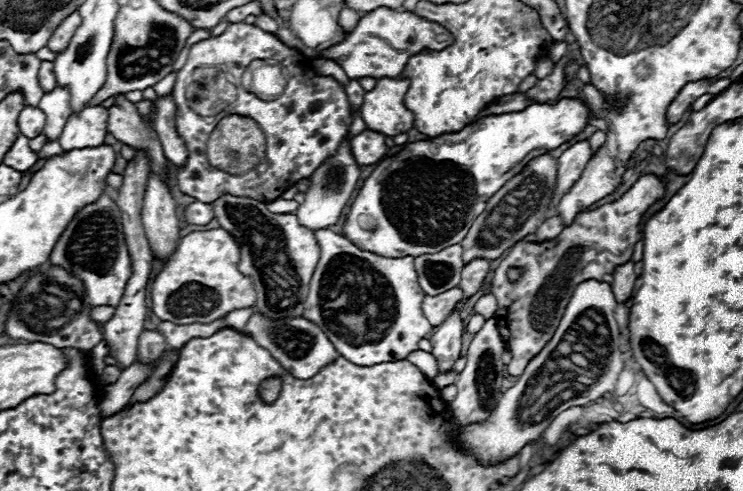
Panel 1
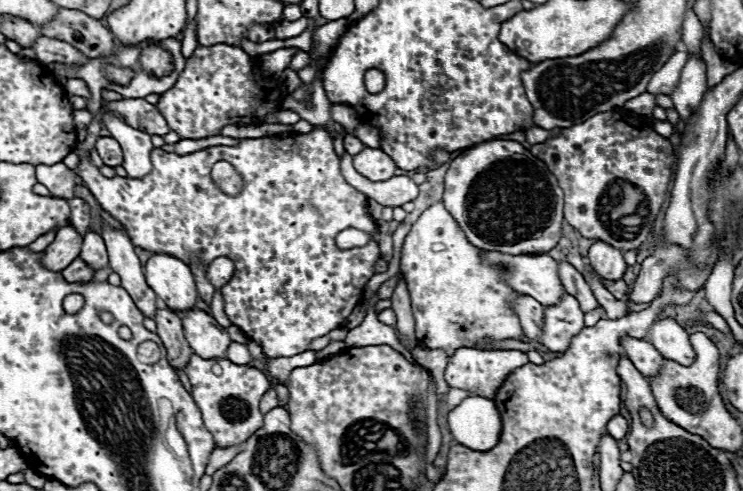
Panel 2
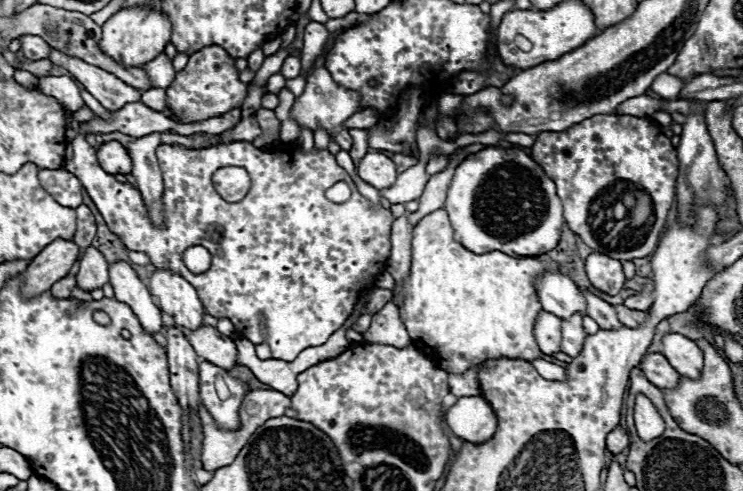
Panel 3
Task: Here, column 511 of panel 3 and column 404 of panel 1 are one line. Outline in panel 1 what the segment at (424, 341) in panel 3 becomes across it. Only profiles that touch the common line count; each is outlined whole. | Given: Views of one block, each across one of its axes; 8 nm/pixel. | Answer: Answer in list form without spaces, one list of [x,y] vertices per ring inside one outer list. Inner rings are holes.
[[[320,228],[314,230],[316,242],[320,246],[320,260],[316,266],[316,272],[310,280],[308,300],[304,302],[304,316],[306,320],[312,320],[316,326],[324,328],[326,336],[332,340],[334,348],[350,362],[360,366],[372,366],[392,360],[402,360],[408,356],[408,352],[414,352],[418,348],[418,342],[422,338],[428,338],[434,330],[434,326],[426,320],[422,312],[422,298],[426,296],[424,290],[418,284],[418,272],[414,268],[414,258],[384,258],[374,252],[364,252],[344,236]]]

